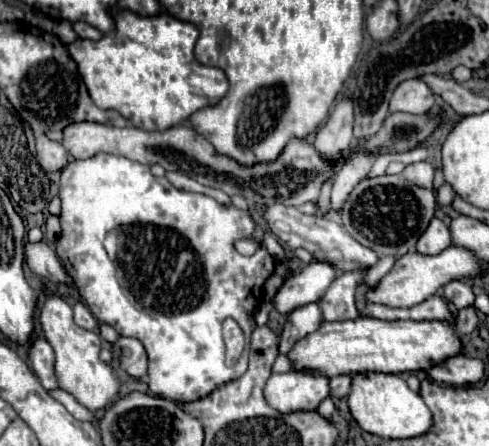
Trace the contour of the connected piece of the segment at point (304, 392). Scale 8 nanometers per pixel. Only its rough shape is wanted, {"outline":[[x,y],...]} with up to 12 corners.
{"outline":[[272,375],[264,399],[280,413],[316,411],[328,377]]}

